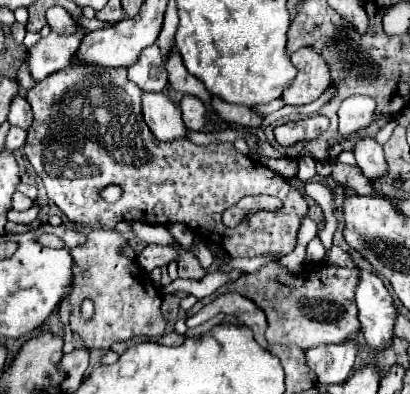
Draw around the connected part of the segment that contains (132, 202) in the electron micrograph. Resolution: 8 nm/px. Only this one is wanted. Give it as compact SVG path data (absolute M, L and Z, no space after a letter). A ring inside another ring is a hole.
M64 68L62 72L38 82L36 88L26 94L26 100L34 112L34 124L28 132L24 154L42 178L48 198L62 210L62 214L80 226L104 228L116 228L118 222L126 220L146 224L180 222L194 230L200 242L222 244L232 258L290 254L296 246L300 216L308 210L304 196L294 188L292 180L286 180L250 156L240 154L230 142L196 146L184 138L172 142L156 140L142 120L140 96L142 90L130 84L126 78L126 68ZM108 184L118 184L124 190L116 204L106 204L100 198L100 190ZM250 194L276 196L284 202L284 206L278 212L250 214L236 228L226 228L222 224L222 212Z

